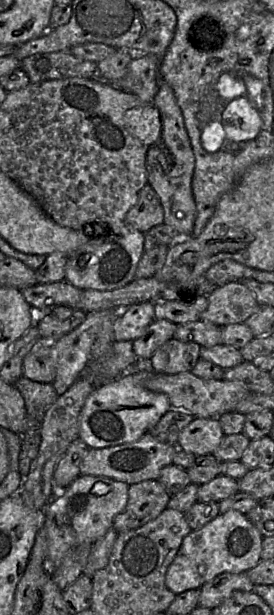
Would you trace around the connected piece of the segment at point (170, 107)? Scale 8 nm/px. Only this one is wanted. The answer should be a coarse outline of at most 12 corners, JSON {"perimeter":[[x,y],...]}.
{"perimeter":[[174,91],[153,104],[161,136],[146,154],[164,224],[191,236],[194,152]]}

